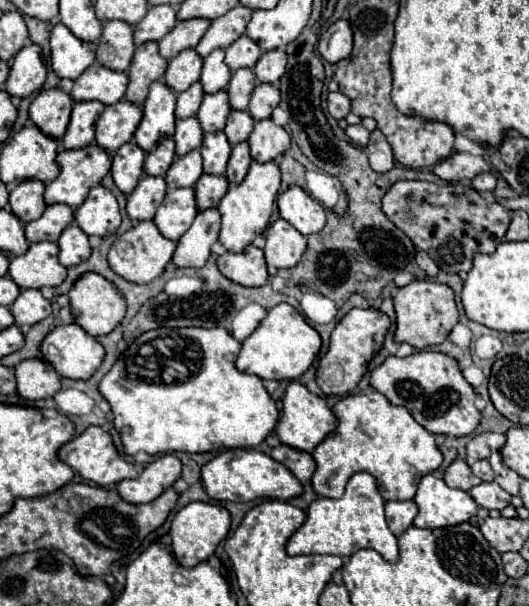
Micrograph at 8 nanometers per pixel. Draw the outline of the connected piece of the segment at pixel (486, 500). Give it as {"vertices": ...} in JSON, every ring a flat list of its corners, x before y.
{"vertices":[[481,482,469,490,469,496,487,510,503,510,511,502,511,496,497,482]]}

